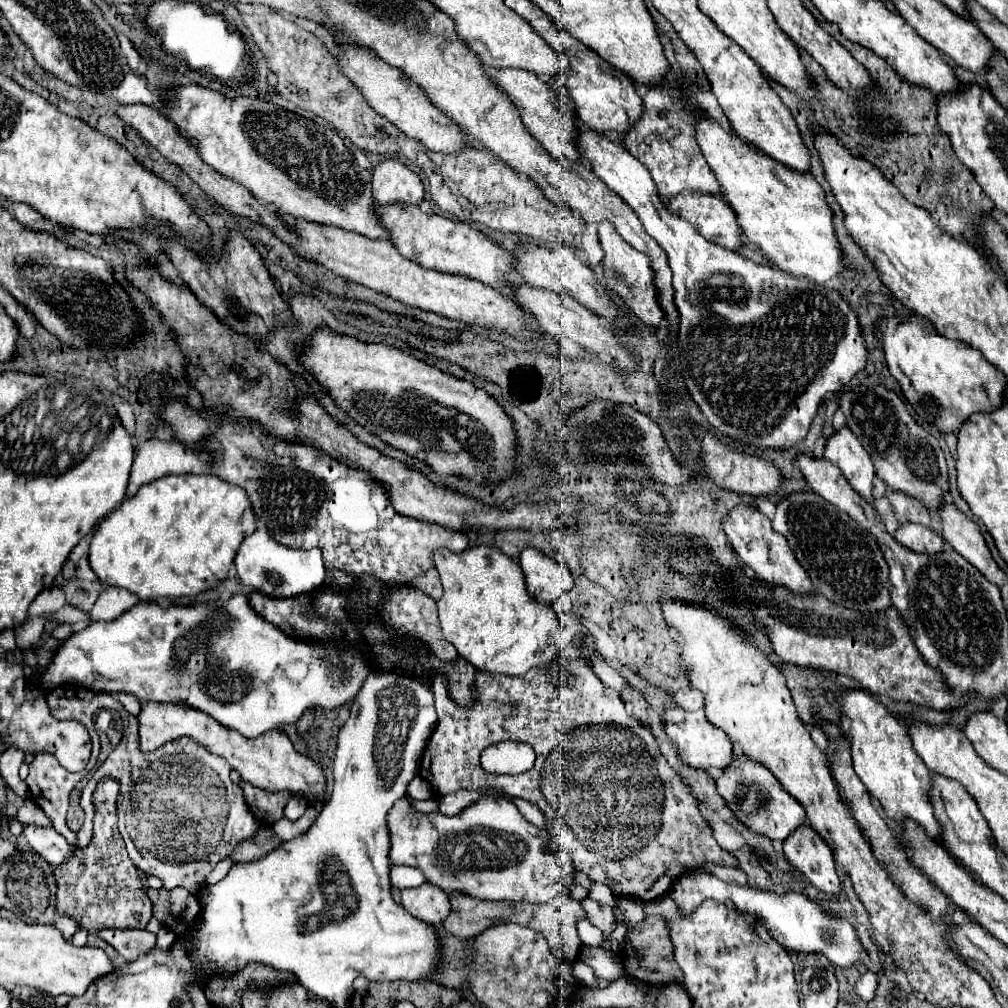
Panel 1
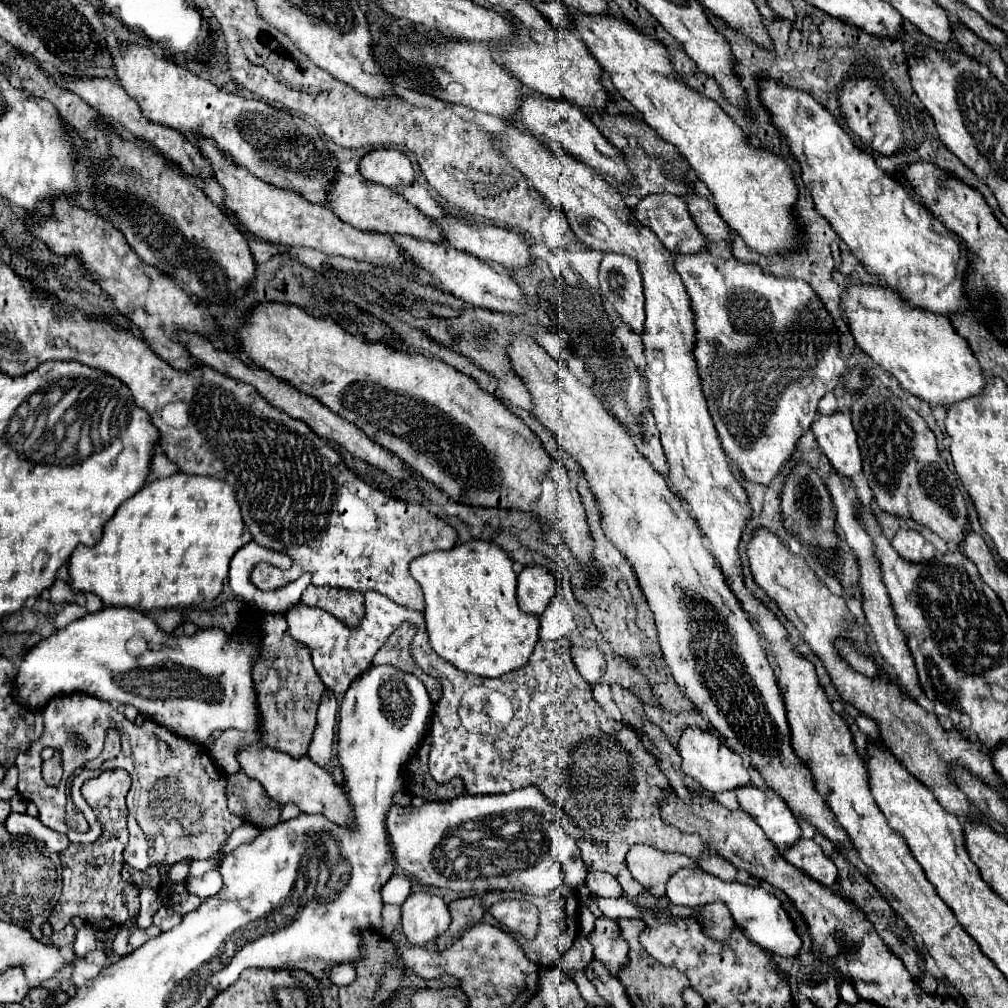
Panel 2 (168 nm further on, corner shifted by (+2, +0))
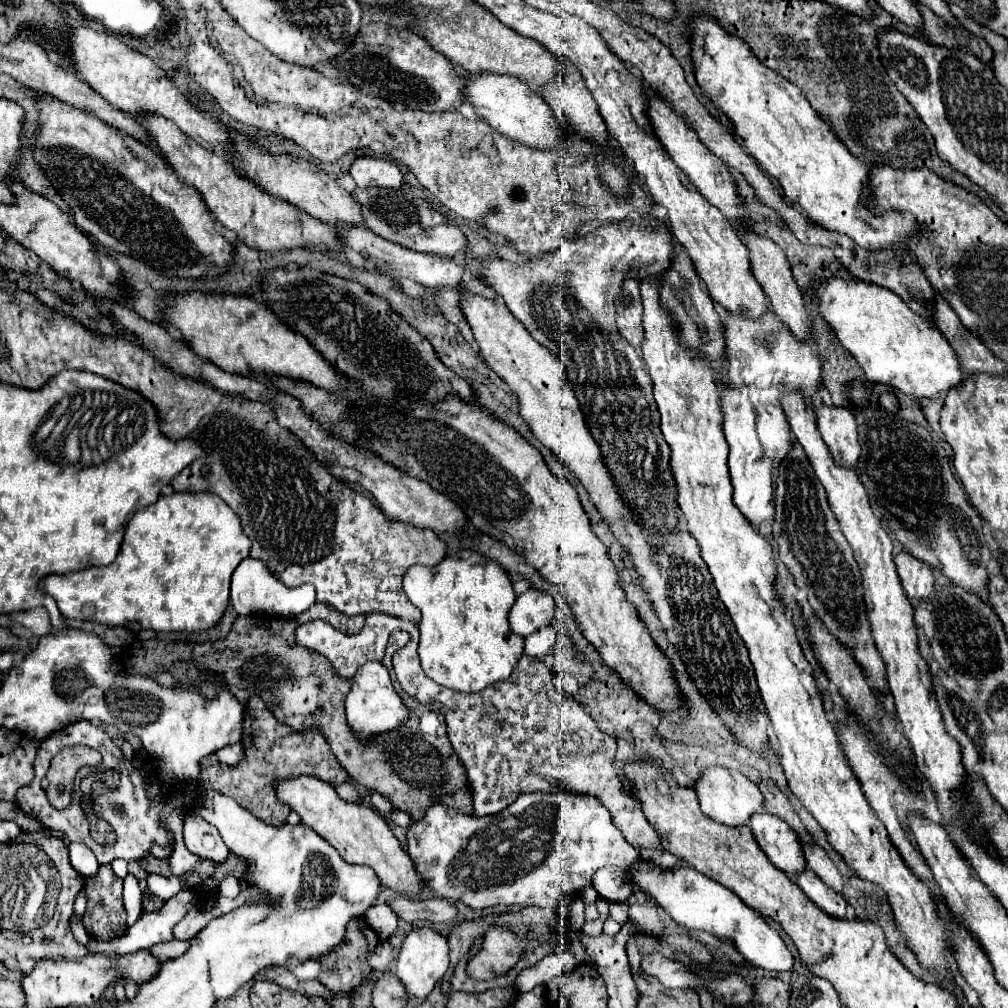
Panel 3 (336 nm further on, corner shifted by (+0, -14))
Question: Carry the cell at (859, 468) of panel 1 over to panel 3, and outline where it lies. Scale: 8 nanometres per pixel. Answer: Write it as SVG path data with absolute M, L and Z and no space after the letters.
M822 406L816 410L818 432L828 446L832 458L842 468L856 468L860 456L856 420L846 408Z

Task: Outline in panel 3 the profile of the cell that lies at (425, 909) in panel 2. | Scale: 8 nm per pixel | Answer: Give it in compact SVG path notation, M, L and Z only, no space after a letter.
M432 928L410 930L410 934L404 938L404 944L396 962L396 976L406 986L406 992L410 998L426 998L432 992L432 988L448 970L448 954L450 954L450 946L444 934Z

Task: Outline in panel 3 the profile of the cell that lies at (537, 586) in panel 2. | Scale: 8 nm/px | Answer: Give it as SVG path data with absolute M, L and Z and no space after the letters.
M540 590L522 592L510 610L510 628L520 636L530 636L554 620L554 598Z

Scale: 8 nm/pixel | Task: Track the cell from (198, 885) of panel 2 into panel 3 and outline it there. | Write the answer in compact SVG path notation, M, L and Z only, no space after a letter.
M180 890L174 898L170 898L162 910L154 914L142 914L138 922L120 938L112 942L102 940L90 940L90 952L106 954L106 952L118 952L118 954L130 954L144 948L150 948L158 942L170 942L174 940L174 926L186 916L188 910L192 910L198 904L198 896L194 890Z

